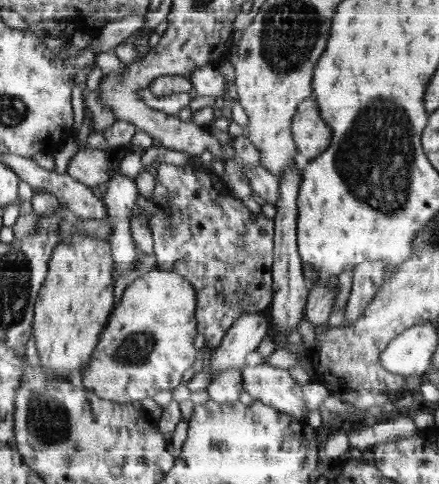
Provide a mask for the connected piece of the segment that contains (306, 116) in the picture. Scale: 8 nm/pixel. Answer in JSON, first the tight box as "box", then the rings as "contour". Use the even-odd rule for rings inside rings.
{"box":[293,96,333,160],"contour":[[[315,96],[299,104],[293,118],[293,138],[297,154],[305,156],[307,160],[319,158],[331,146],[333,128],[321,116],[321,106],[317,106]]]}

